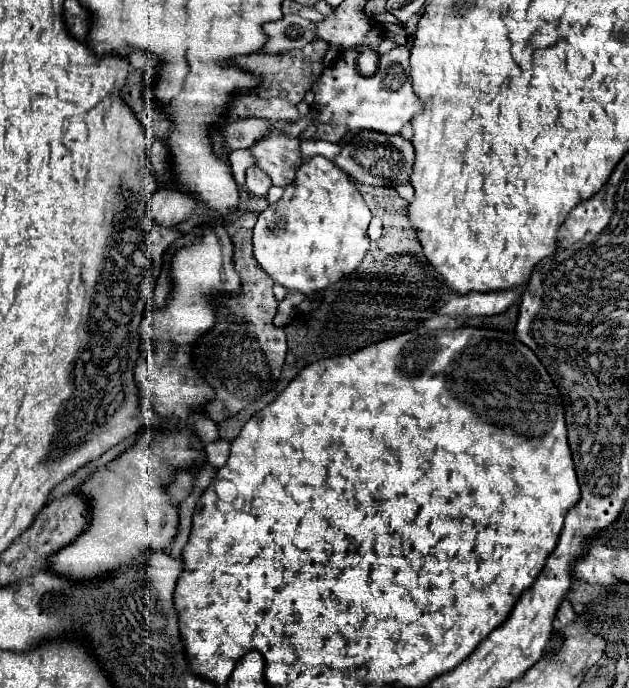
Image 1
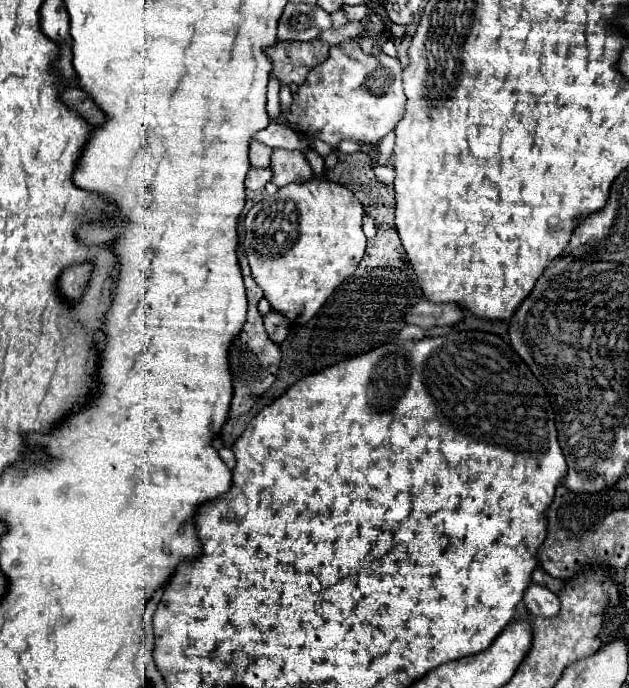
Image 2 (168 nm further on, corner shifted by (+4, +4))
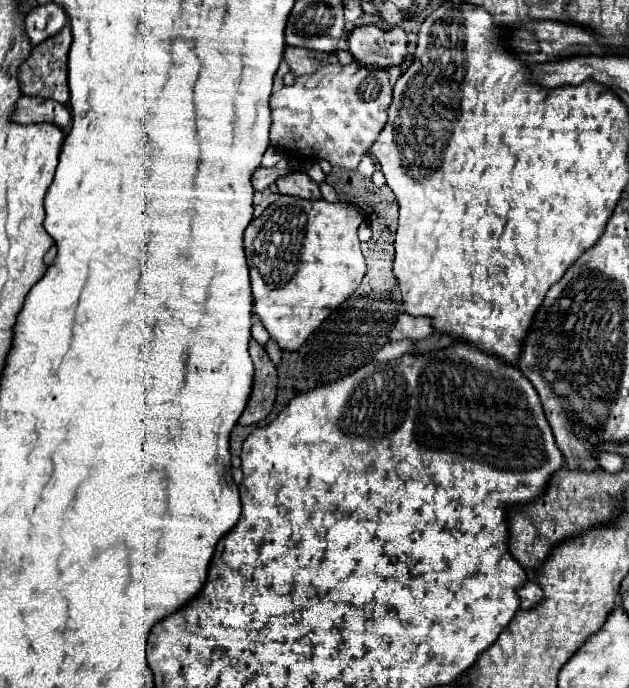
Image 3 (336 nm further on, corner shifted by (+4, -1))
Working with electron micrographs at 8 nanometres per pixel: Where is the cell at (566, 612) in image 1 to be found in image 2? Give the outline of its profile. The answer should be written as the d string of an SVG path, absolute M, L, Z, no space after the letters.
M531 583L527 587L523 603L525 603L527 611L537 617L555 617L561 607L555 593L551 593L547 587L541 587L535 583Z

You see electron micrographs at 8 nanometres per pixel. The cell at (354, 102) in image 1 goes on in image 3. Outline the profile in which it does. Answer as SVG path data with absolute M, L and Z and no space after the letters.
M359 62L351 64L329 64L321 66L321 70L311 76L295 78L293 86L283 86L279 92L271 94L271 142L295 156L307 158L325 158L333 166L343 166L353 170L359 164L361 156L369 150L369 146L377 140L379 132L385 128L387 110L393 102L393 86L389 84L389 72L385 68L367 68Z

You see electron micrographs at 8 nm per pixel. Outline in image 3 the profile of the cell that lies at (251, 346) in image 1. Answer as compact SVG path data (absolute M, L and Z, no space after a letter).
M253 338L249 342L249 354L255 364L255 378L253 378L253 390L249 396L249 402L239 418L241 426L251 426L261 422L275 404L275 388L277 388L277 370L271 358L267 356L265 348L257 344Z

